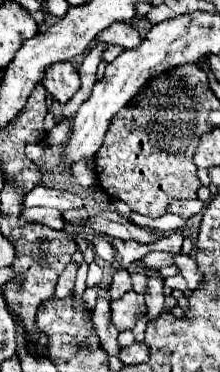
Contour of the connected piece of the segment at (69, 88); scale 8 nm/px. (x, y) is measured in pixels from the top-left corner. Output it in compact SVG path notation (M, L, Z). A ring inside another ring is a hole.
M55 63L43 79L43 87L53 95L57 103L67 103L81 87L77 69L71 63Z

